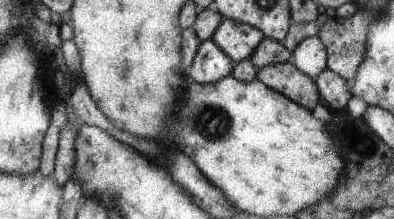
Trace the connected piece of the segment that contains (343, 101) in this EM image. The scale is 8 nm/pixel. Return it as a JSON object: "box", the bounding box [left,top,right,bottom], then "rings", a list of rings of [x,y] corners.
{"box":[314,69,354,112],"rings":[[[328,69],[316,76],[314,80],[330,111],[346,112],[347,103],[354,96],[351,92],[351,83]]]}

